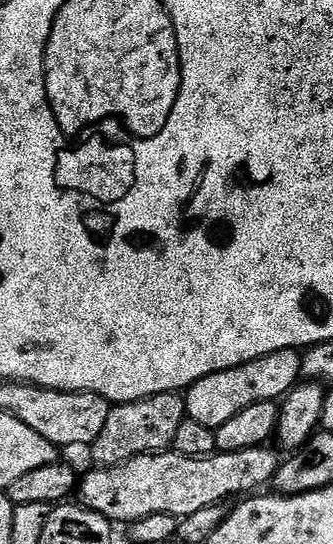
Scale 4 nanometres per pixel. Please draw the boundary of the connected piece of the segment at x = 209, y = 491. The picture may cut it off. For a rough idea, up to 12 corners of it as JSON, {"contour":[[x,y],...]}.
{"contour":[[263,446],[167,450],[81,477],[80,503],[129,526],[265,489]]}

